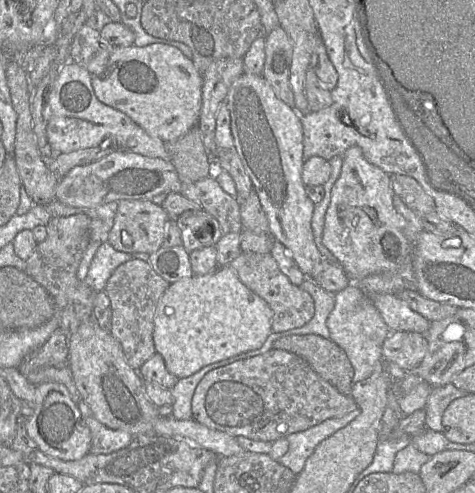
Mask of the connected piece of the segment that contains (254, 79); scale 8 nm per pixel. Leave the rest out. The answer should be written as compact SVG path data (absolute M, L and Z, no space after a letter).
M243 73L231 84L225 103L230 112L234 147L267 216L270 235L286 247L297 266L306 277L309 277L323 260L323 256L317 248L311 226L316 204L307 196L306 185L302 180L304 158L301 115L294 107L287 105L276 96L263 75Z

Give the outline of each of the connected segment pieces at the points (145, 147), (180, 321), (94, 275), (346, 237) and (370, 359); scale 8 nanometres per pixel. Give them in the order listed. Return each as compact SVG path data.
M73 61L64 64L49 94L47 103L47 138L50 146L57 152L70 153L80 149L99 146L106 138L113 138L119 150L140 154L149 158L170 160L165 143L149 135L125 113L102 103L92 86L92 75Z
M217 266L206 275L193 275L169 285L154 315L153 340L167 370L178 379L203 367L259 349L272 330L273 310L247 288L228 266Z
M107 240L99 246L84 282L96 293L105 290L107 281L115 269L131 259L132 254L115 250Z
M351 146L344 152L342 171L332 187L331 201L325 214L322 241L351 281L373 274L396 272L407 256L412 255L412 245L406 235L407 222L395 209L394 196L390 175L371 164L359 146Z
M356 283L334 294L335 306L327 319L330 340L341 347L349 358L353 369L354 383L370 377L374 372L385 369L382 346L392 332L373 300Z

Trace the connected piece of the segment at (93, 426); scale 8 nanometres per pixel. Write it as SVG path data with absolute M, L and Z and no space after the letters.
M81 399L78 408L91 432L90 454L109 454L118 451L133 439L133 435L127 431L111 429L100 423L89 406Z

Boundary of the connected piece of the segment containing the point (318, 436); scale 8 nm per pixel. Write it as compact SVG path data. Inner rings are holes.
M358 409L343 417L327 419L304 431L289 435L286 437L289 444L288 451L278 462L298 476L317 445L339 429L348 425L357 415Z

